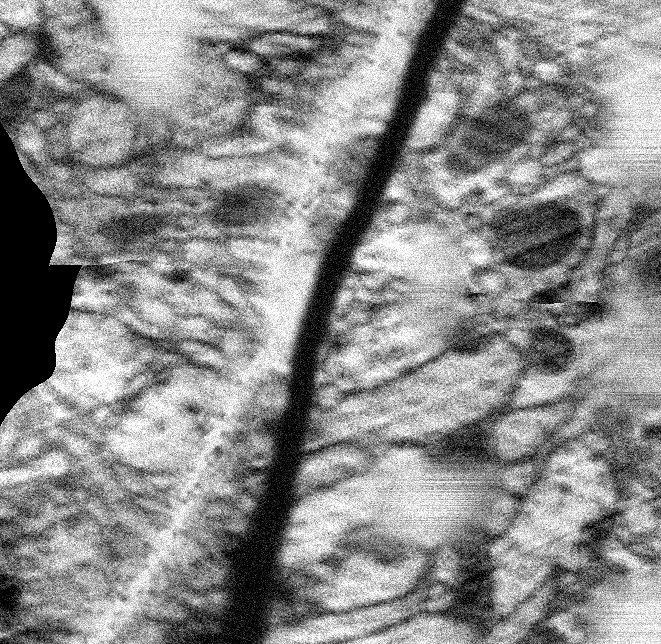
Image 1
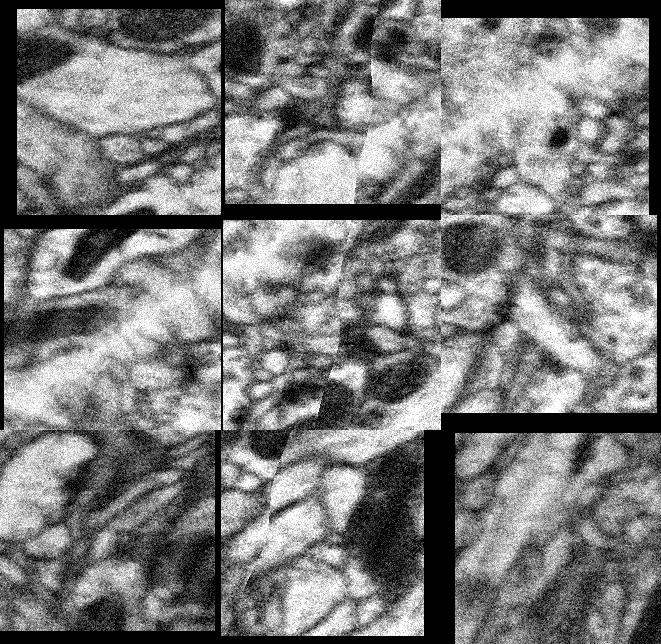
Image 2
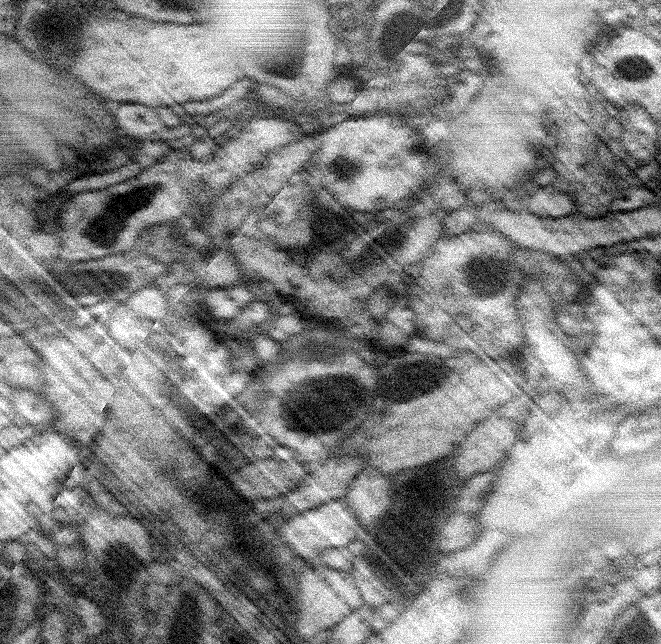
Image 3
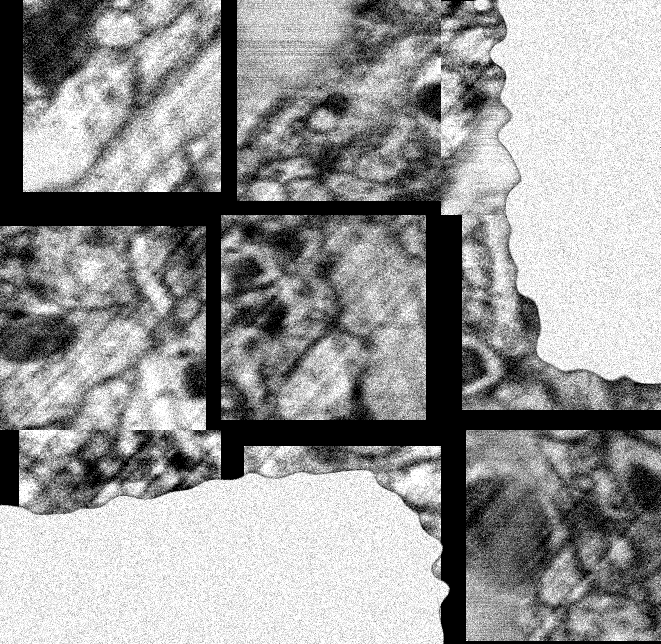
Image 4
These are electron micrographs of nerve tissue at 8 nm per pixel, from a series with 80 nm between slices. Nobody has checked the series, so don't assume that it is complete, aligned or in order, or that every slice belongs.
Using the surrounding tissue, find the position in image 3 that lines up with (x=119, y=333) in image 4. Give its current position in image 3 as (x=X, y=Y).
(x=503, y=368)

